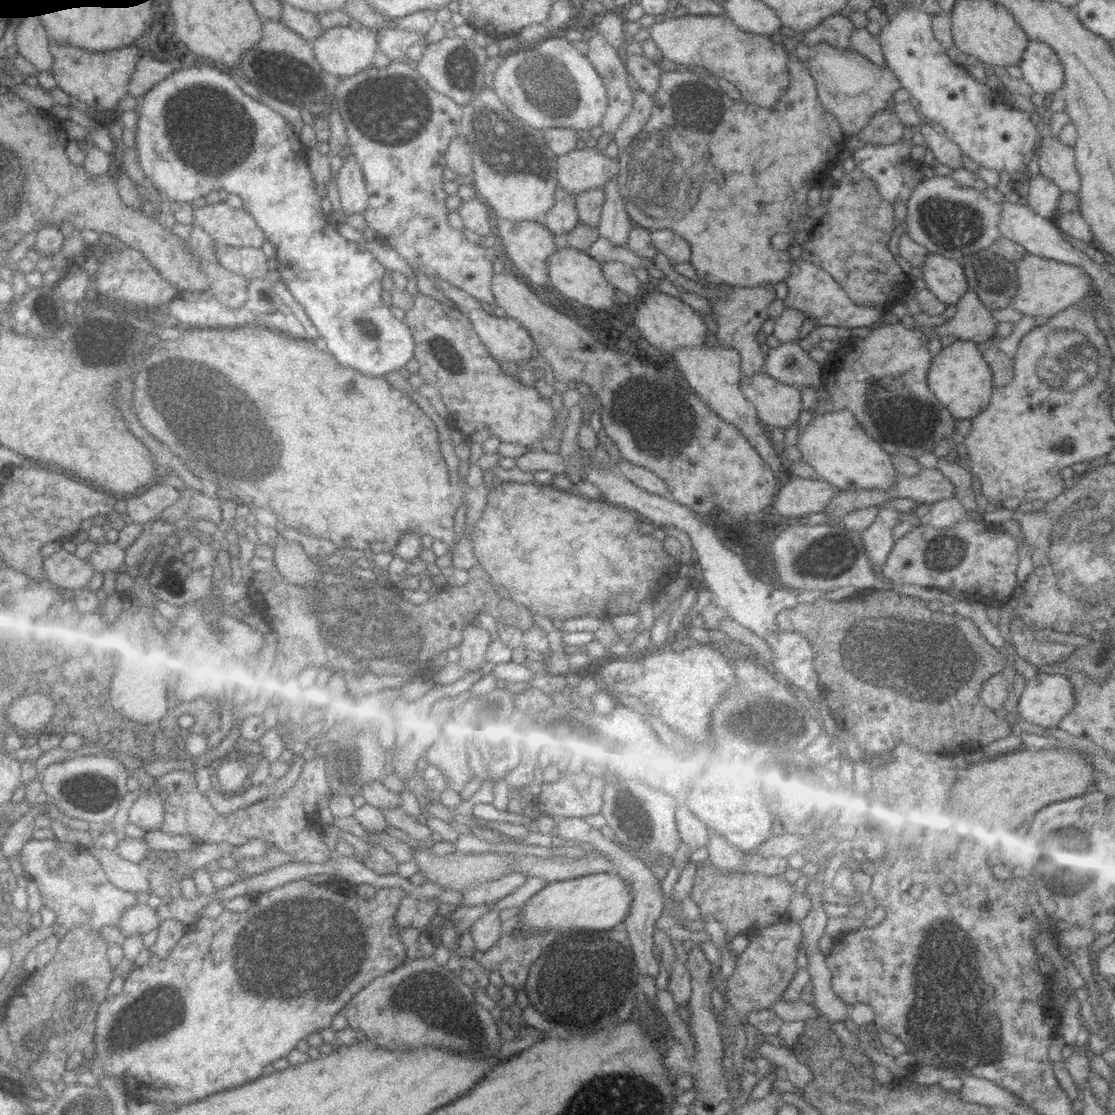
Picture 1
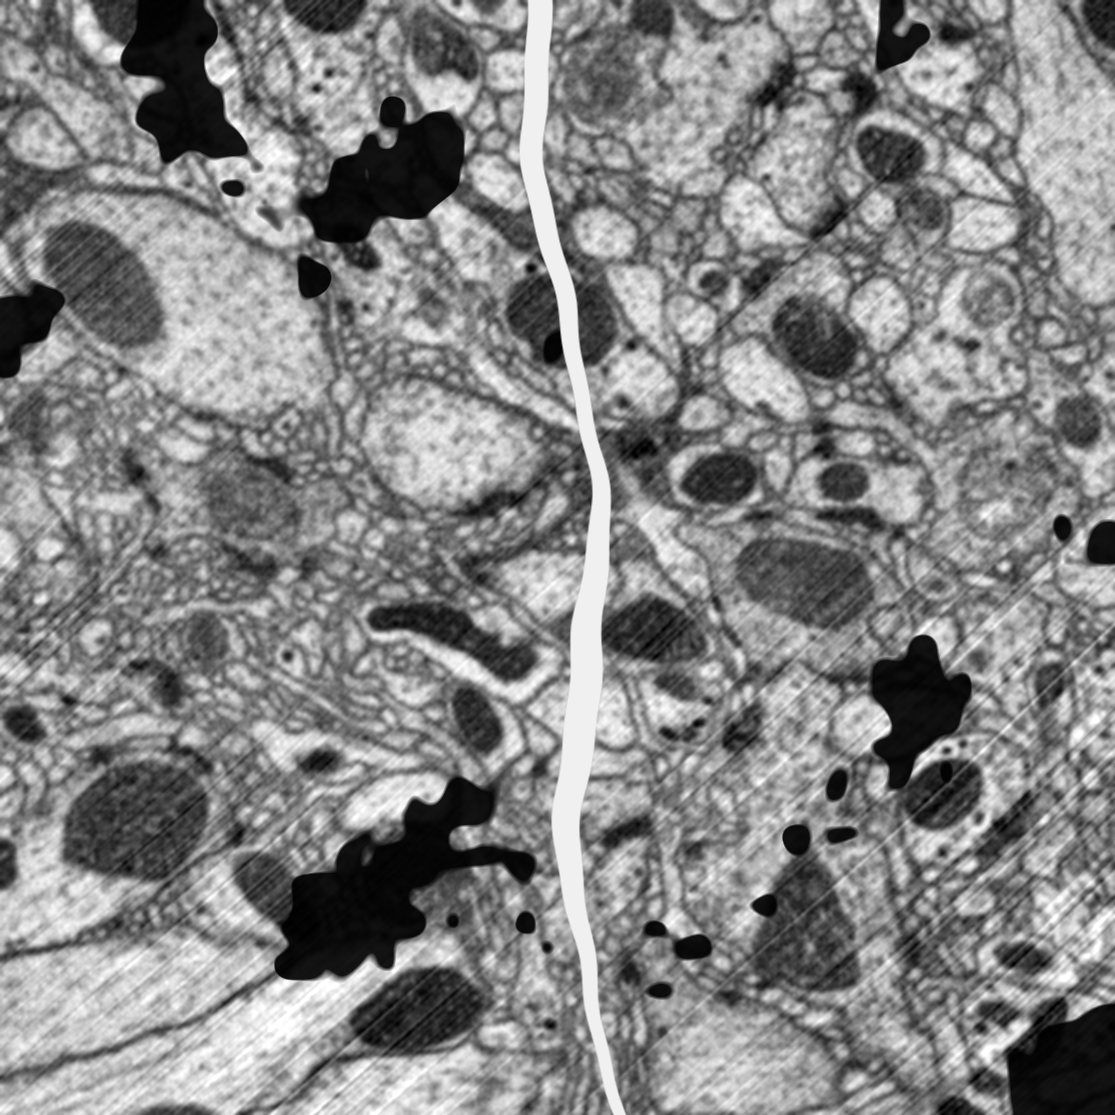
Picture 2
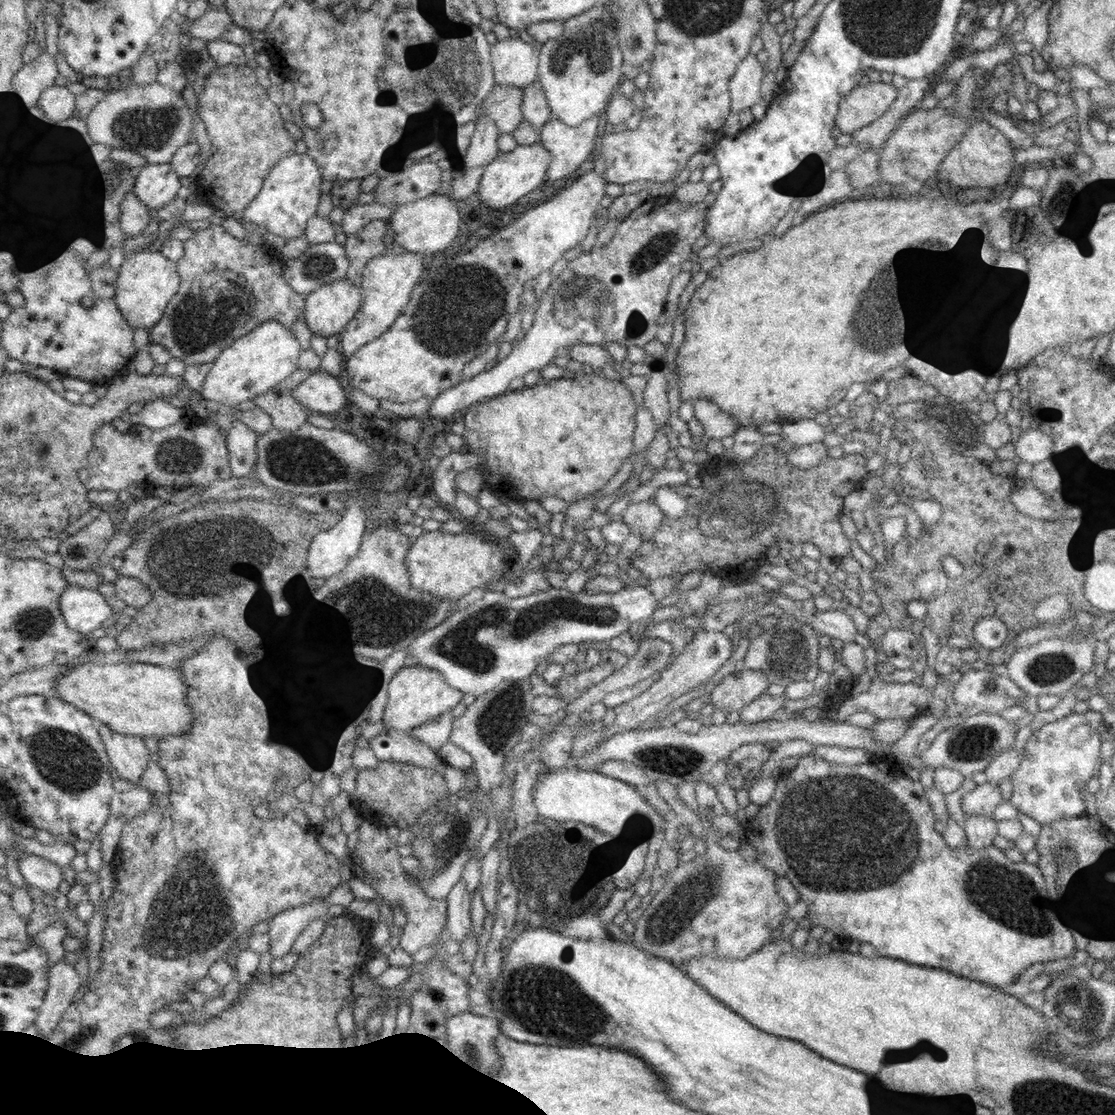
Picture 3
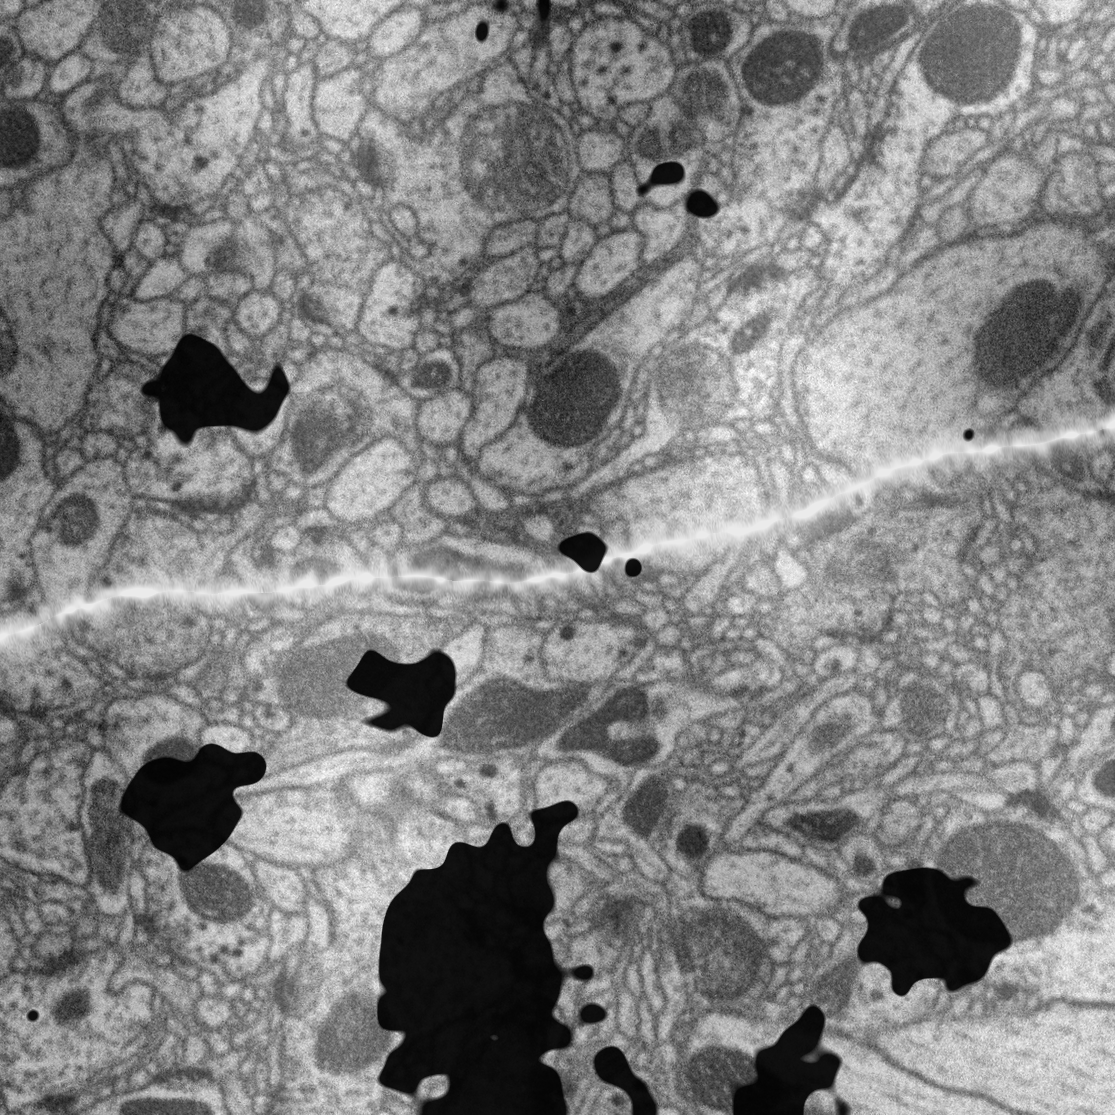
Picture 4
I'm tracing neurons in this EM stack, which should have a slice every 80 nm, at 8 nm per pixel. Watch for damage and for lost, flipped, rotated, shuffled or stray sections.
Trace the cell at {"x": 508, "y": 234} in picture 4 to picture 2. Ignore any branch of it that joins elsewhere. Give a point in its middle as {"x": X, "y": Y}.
{"x": 614, "y": 155}

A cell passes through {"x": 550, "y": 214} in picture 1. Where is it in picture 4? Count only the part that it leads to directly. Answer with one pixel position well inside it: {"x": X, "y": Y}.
{"x": 627, "y": 195}

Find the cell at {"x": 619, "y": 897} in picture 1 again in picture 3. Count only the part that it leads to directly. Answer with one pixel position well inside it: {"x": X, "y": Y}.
{"x": 591, "y": 797}

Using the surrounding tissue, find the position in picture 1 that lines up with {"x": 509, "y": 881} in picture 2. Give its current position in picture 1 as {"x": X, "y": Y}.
{"x": 676, "y": 981}

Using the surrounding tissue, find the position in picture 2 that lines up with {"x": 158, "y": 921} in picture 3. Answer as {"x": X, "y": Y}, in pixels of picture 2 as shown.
{"x": 839, "y": 949}

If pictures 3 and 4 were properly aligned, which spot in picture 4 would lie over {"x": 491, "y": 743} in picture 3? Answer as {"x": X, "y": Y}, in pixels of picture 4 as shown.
{"x": 639, "y": 829}

